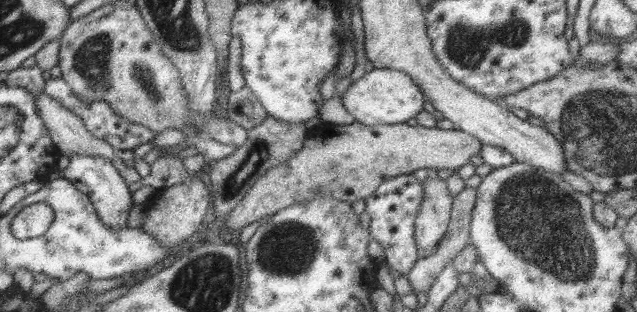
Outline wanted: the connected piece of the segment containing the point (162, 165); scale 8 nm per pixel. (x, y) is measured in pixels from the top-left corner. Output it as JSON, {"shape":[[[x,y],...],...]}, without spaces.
{"shape":[[[167,151],[167,156],[165,157],[165,152],[163,155],[159,156],[154,160],[154,162],[149,166],[150,173],[139,179],[137,185],[148,185],[157,190],[165,188],[171,185],[181,183],[186,177],[189,177],[189,173],[183,165],[181,165],[181,159],[173,156],[169,156],[169,151]]]}

